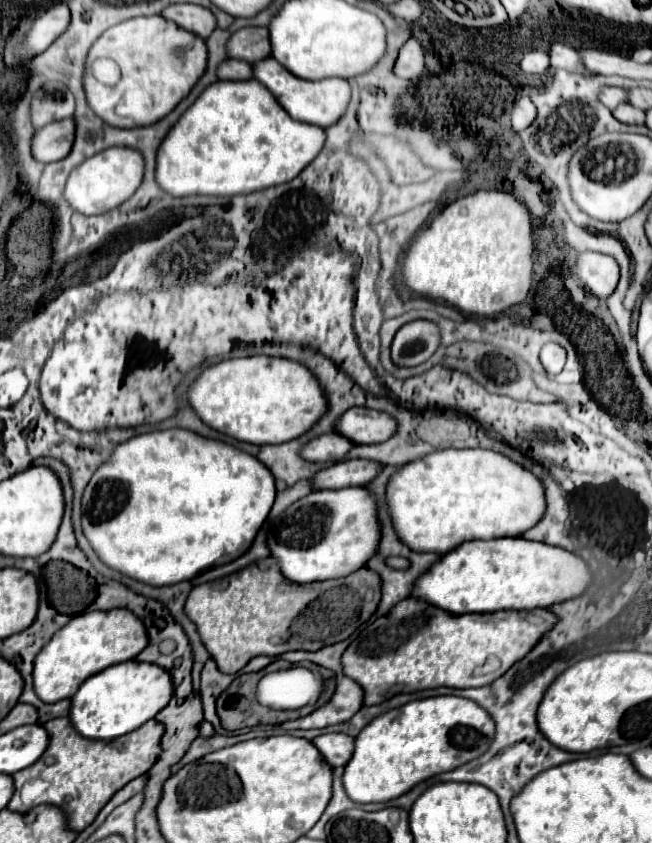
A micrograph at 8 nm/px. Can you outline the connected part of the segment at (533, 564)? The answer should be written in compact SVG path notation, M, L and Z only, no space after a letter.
M505 537L489 541L467 541L445 553L419 581L411 597L419 597L443 611L451 613L489 613L503 609L535 609L549 607L581 595L591 583L587 563L565 551L523 537Z

